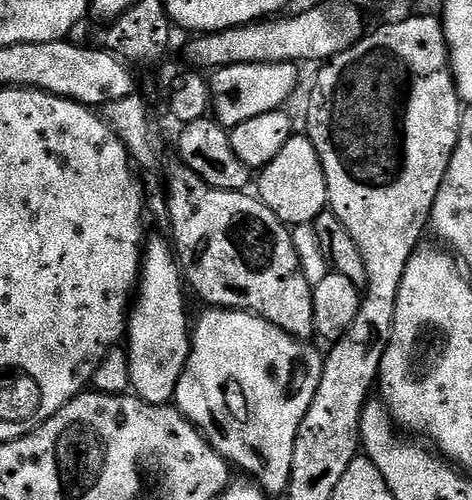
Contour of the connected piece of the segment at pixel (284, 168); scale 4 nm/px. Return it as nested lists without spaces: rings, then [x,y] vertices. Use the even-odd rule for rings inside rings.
[[[294,134],[289,137],[287,146],[275,154],[275,158],[266,168],[260,169],[255,180],[256,195],[281,219],[286,226],[312,224],[319,213],[326,211],[329,203],[327,178],[323,174],[323,166],[315,146],[308,135]]]

